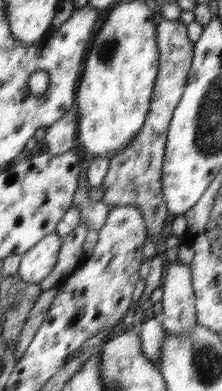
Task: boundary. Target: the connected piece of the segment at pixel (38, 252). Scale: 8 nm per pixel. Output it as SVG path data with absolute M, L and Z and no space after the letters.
M58 234L42 238L42 241L21 256L18 277L32 285L44 280L54 269L61 246L62 238Z

